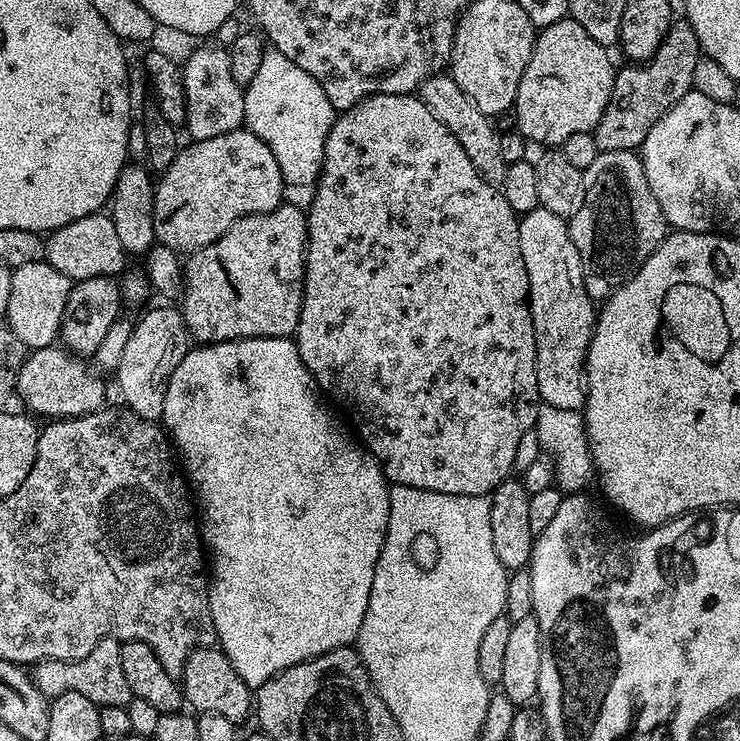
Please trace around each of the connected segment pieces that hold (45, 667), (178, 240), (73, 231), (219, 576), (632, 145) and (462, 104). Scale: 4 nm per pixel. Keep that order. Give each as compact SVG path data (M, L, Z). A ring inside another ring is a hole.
M113 636L102 638L90 654L81 660L42 660L31 669L30 675L38 690L49 698L62 694L83 694L90 702L101 706L122 706L127 708L133 698L126 674L122 670L121 641Z
M247 127L235 128L233 132L218 134L218 138L192 140L185 143L180 153L170 162L170 166L159 177L154 198L154 234L156 244L166 246L177 254L191 254L202 246L210 246L236 220L253 216L259 212L269 212L277 208L285 199L286 185L282 172L278 170L278 162L270 151L270 146L262 142Z
M92 213L49 233L44 245L45 260L68 280L78 282L98 276L116 276L124 269L126 253L119 241L111 215Z
M286 336L227 340L221 344L193 347L184 355L182 362L178 362L178 370L174 370L168 380L168 397L162 424L178 453L183 475L190 485L190 492L198 509L198 528L210 553L208 605L216 631L215 643L226 654L230 666L238 670L238 678L242 678L242 682L246 682L246 686L253 690L290 666L298 666L330 650L355 645L358 630L362 630L362 618L366 618L366 606L370 602L370 586L374 582L378 554L382 554L382 542L386 538L386 526L390 518L390 481L384 477L379 462L371 452L336 425L335 418L324 409L323 403L325 401L317 389L316 381L312 379L310 370L306 370L298 354L295 339Z
M678 18L673 21L651 59L621 67L615 76L610 102L607 103L598 126L592 131L600 152L637 151L659 118L693 89L694 65L701 62L702 56L693 28L687 19Z
M448 74L432 76L420 85L418 95L420 101L432 111L434 118L438 118L438 122L442 122L442 126L446 126L454 138L458 138L462 150L466 150L466 158L474 162L478 174L482 174L482 178L494 185L501 184L506 165L502 158L500 133L497 132L495 123L486 114L482 114L482 110L478 110L478 106L474 106L466 94L462 94L458 82L454 82Z

